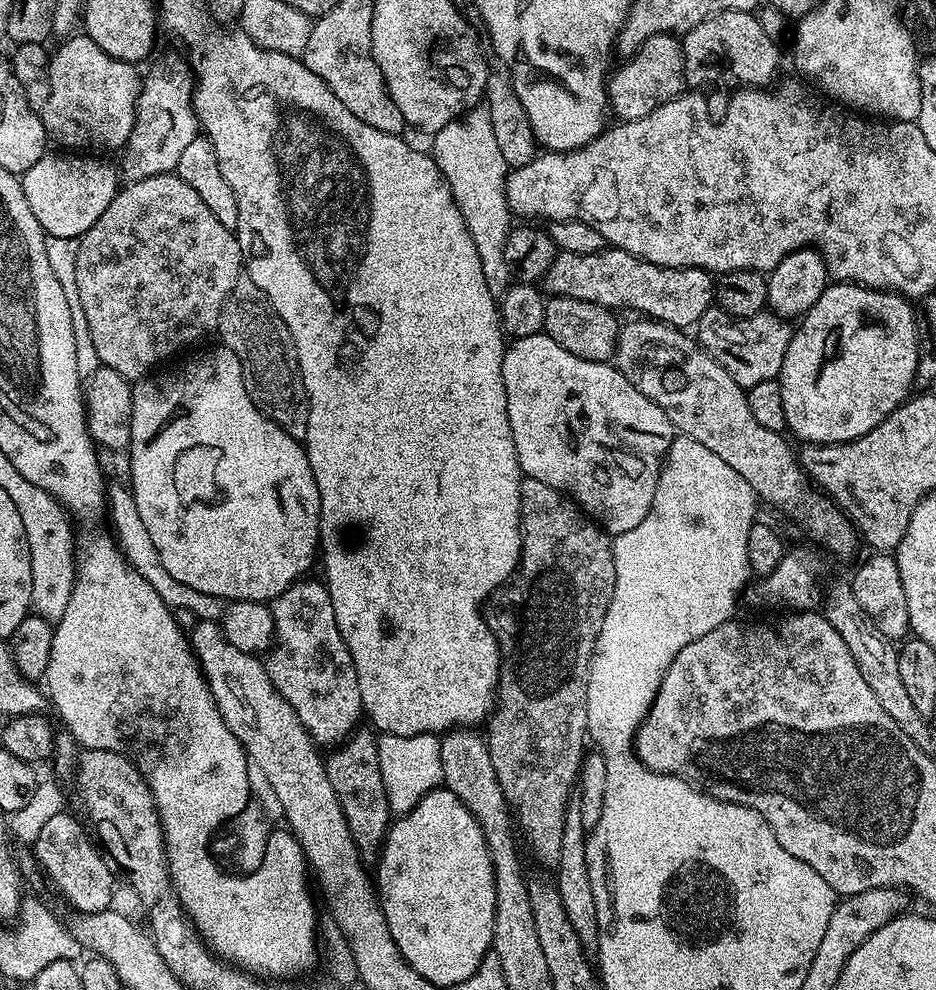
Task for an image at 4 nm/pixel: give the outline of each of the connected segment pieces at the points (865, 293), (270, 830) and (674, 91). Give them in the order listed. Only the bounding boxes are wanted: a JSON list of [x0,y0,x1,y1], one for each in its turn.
[[778,282,920,445],[204,806,290,880],[607,32,685,121]]

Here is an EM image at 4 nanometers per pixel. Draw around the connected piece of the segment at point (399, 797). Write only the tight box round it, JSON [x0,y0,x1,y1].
[377,732,444,814]

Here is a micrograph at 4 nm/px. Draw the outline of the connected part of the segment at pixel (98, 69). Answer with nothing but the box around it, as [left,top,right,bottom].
[41,34,142,152]

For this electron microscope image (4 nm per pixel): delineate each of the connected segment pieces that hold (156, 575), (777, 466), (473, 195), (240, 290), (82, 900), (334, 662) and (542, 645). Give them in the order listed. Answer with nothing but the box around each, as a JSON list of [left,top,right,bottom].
[[106,482,225,621],[614,318,858,560],[431,106,514,302],[218,280,308,441],[34,810,117,913],[266,578,364,746],[482,476,616,866]]

